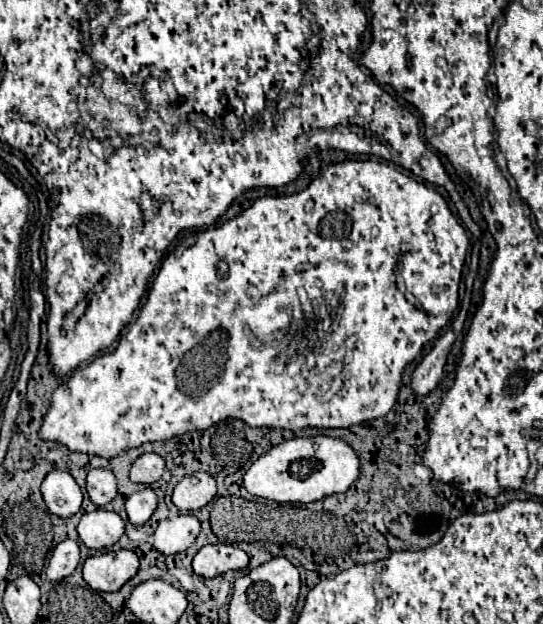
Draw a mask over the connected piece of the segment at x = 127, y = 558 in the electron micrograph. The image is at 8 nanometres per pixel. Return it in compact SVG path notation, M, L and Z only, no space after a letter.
M113 550L113 552L105 552L101 556L89 556L83 562L83 580L99 592L117 592L129 578L133 578L139 570L139 558L135 552L131 550Z

